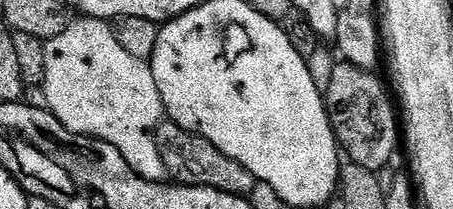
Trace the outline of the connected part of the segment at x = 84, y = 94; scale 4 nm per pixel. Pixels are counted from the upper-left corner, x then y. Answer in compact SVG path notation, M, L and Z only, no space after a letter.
M75 18L68 29L60 33L60 37L45 40L45 45L44 103L49 111L72 133L87 135L89 139L99 139L120 149L130 168L140 177L150 179L153 183L163 182L167 178L166 166L160 157L156 132L159 123L163 122L164 108L149 62L128 53L118 42L113 26L105 19Z

